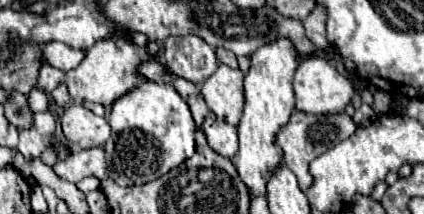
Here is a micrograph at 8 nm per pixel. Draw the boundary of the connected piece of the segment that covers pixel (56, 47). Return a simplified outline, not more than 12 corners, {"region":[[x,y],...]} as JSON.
{"region":[[62,42],[44,44],[44,62],[62,72],[86,56]]}

